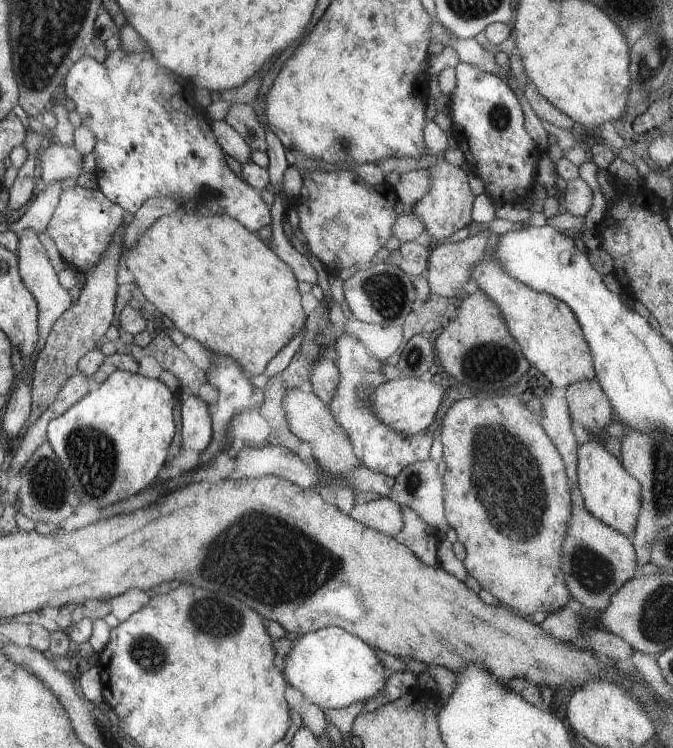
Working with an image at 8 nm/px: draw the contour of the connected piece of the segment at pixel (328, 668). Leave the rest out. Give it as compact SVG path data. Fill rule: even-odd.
M326 627L302 637L300 635L285 662L287 682L324 711L341 709L358 701L367 702L384 693L389 675L381 658L369 644L340 627Z

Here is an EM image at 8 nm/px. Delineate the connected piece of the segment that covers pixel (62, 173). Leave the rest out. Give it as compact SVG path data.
M55 140L43 153L41 177L46 186L56 181L62 183L68 177L78 177L82 173L82 156L76 152L74 144L69 147Z

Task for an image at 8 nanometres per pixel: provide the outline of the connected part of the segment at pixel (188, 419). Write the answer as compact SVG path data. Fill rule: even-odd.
M190 395L181 404L182 446L198 454L206 450L213 440L213 422L207 400Z

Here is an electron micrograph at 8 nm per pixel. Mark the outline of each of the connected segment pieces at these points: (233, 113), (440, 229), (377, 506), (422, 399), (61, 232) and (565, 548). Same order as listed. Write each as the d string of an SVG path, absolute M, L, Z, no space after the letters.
M234 103L226 116L227 123L244 137L251 150L267 150L266 126L260 124L252 104Z
M442 154L424 159L423 164L432 181L431 189L413 206L413 213L422 219L425 229L434 238L445 241L460 228L473 224L471 212L475 194L470 188L468 173L449 164Z
M390 498L354 505L349 515L360 524L388 536L396 536L403 527L401 506Z
M406 377L384 381L374 390L370 399L371 411L380 422L389 426L392 430L399 432L404 437L422 433L428 428L436 416L436 410L442 402L444 390L428 377L414 378Z
M76 185L61 192L60 200L45 231L56 243L63 261L80 274L88 274L101 260L113 234L125 224L124 211L118 203L108 200L100 189Z
M574 504L569 520L569 529L562 543L561 567L571 598L578 600L586 608L601 611L608 608L611 596L617 590L620 590L626 584L626 581L639 573L633 542L630 542L625 534L598 520L585 506L580 508L580 506Z

